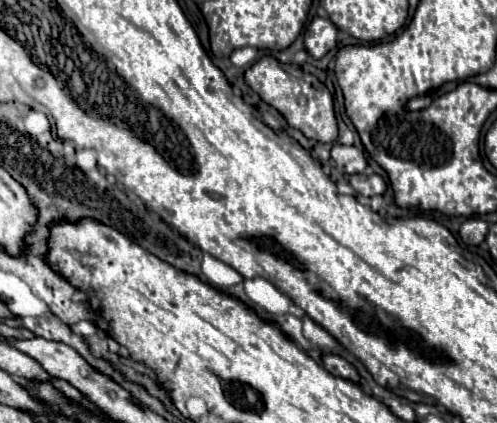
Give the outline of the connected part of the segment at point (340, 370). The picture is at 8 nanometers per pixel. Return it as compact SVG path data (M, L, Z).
M324 353L324 355L322 355L322 365L324 365L326 371L330 371L332 375L338 375L338 377L342 377L342 379L350 379L350 381L354 381L354 383L360 381L358 371L356 371L346 359L342 359L342 357L334 355L334 353Z

